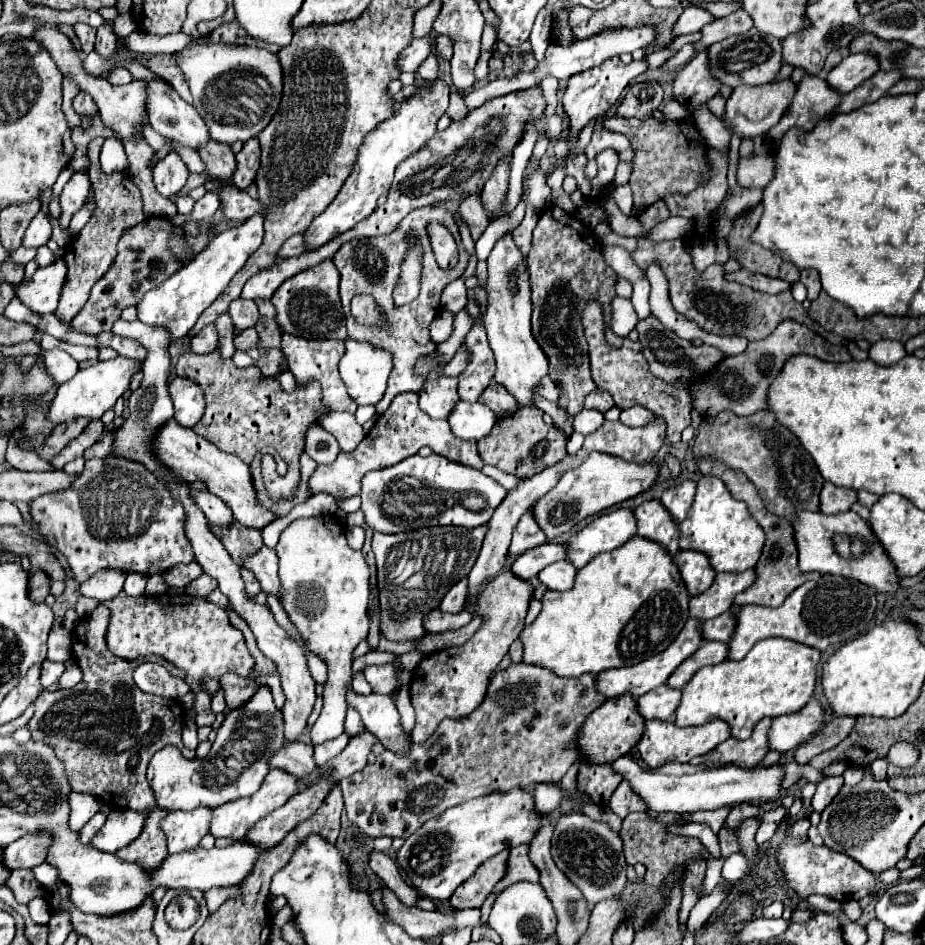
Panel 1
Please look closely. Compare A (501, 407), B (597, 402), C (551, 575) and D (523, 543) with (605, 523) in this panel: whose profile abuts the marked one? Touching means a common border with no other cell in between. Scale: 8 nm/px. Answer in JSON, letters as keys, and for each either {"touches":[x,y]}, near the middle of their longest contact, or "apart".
{"A":"apart","B":"apart","C":{"touches":[572,562]},"D":"apart"}

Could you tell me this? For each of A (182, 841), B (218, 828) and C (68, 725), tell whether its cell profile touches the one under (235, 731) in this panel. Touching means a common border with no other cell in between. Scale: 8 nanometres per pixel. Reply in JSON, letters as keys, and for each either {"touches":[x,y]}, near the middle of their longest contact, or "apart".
{"A":{"touches":[192,809]},"B":{"touches":[245,796]},"C":{"touches":[147,778]}}

